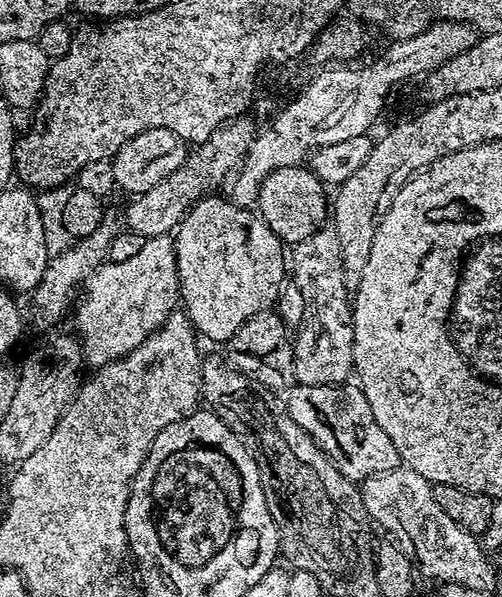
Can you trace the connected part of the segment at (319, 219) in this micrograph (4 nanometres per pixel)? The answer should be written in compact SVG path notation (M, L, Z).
M311 167L274 169L259 187L258 214L264 219L266 226L270 226L270 230L274 230L274 234L280 241L285 245L294 246L298 242L310 238L310 234L314 234L319 228L325 227L330 216L330 200L329 197L324 197L324 192L326 192L326 185L315 176Z

